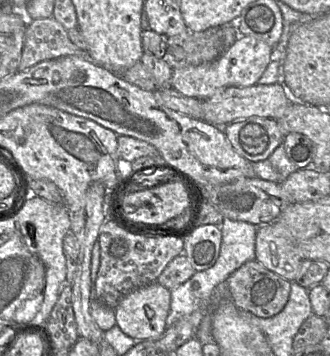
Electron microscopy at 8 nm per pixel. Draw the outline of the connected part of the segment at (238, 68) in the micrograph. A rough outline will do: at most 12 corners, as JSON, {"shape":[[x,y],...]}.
{"shape":[[238,36],[215,60],[173,70],[170,87],[205,100],[257,84],[273,48]]}

